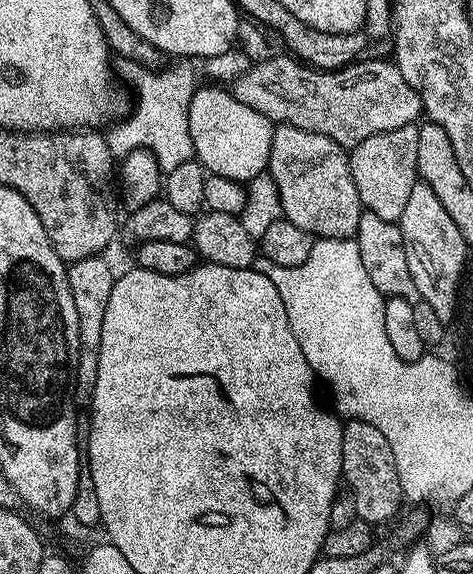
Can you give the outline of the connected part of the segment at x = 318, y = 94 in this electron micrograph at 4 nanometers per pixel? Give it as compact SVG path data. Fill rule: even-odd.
M283 53L272 60L251 62L247 71L233 80L232 92L237 101L262 113L275 125L320 133L352 149L376 133L414 123L417 115L423 114L418 91L404 81L397 65L382 57L369 58L336 71L319 71Z

